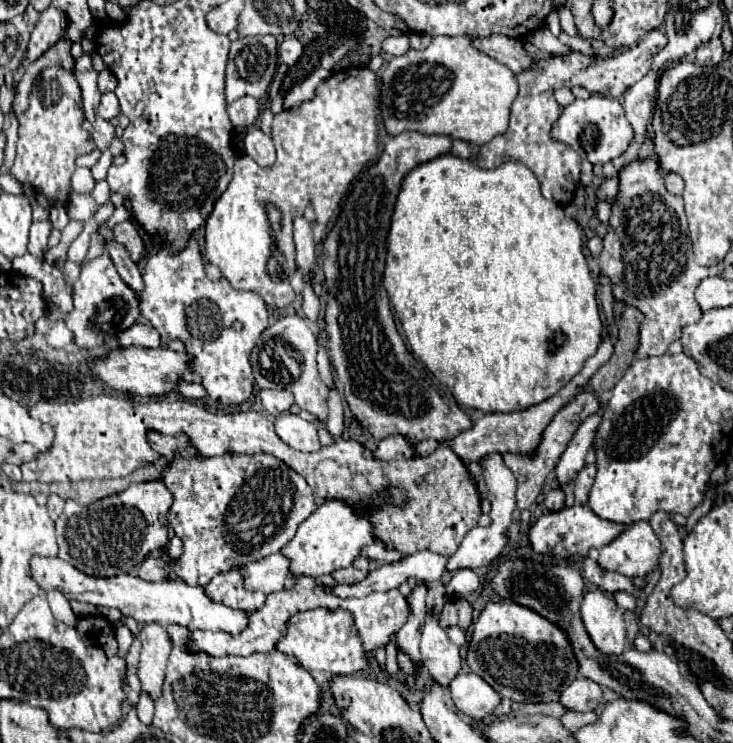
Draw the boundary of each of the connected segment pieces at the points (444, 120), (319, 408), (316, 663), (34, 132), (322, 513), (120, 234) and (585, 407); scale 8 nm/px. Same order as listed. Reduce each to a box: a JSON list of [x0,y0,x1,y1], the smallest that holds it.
[[380,36,518,144],[250,314,328,422],[276,608,366,686],[12,66,96,204],[280,500,376,578],[114,220,146,262],[504,390,600,510]]

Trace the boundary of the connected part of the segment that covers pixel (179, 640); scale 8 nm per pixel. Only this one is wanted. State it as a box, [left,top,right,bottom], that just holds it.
[166,624,192,646]

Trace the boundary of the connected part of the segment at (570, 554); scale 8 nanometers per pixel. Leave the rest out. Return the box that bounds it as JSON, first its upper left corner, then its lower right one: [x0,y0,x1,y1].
[528,506,626,560]

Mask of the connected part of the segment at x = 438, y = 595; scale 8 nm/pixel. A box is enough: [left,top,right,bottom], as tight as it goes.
[420,584,462,688]

